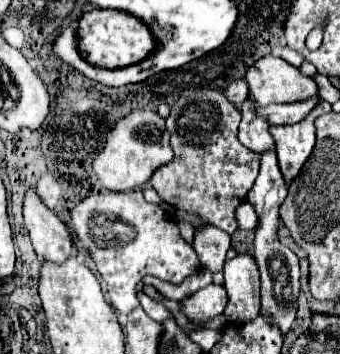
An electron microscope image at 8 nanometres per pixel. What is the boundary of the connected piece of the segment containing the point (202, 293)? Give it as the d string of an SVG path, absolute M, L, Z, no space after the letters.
M208 285L194 295L180 301L182 313L196 325L204 325L218 317L226 307L226 289L222 285Z

